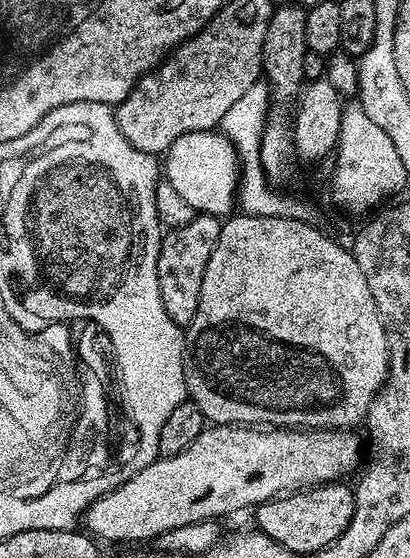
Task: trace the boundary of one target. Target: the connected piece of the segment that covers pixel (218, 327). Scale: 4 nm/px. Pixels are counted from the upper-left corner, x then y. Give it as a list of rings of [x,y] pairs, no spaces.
[[[230,215],[222,221],[220,239],[212,251],[212,259],[208,259],[208,267],[204,267],[204,283],[200,283],[200,303],[196,303],[196,315],[192,315],[190,324],[184,329],[184,356],[182,358],[182,379],[186,382],[185,392],[189,400],[200,407],[207,422],[215,425],[249,425],[251,427],[277,427],[280,429],[344,429],[353,430],[354,425],[361,426],[366,419],[366,413],[375,404],[374,396],[383,392],[386,378],[390,372],[390,352],[386,346],[386,336],[380,315],[376,311],[376,303],[372,299],[372,291],[368,291],[368,279],[364,279],[364,271],[360,271],[360,263],[356,263],[353,252],[346,249],[338,241],[333,241],[326,233],[321,233],[314,223],[297,221],[292,218],[251,217],[247,215]]]

